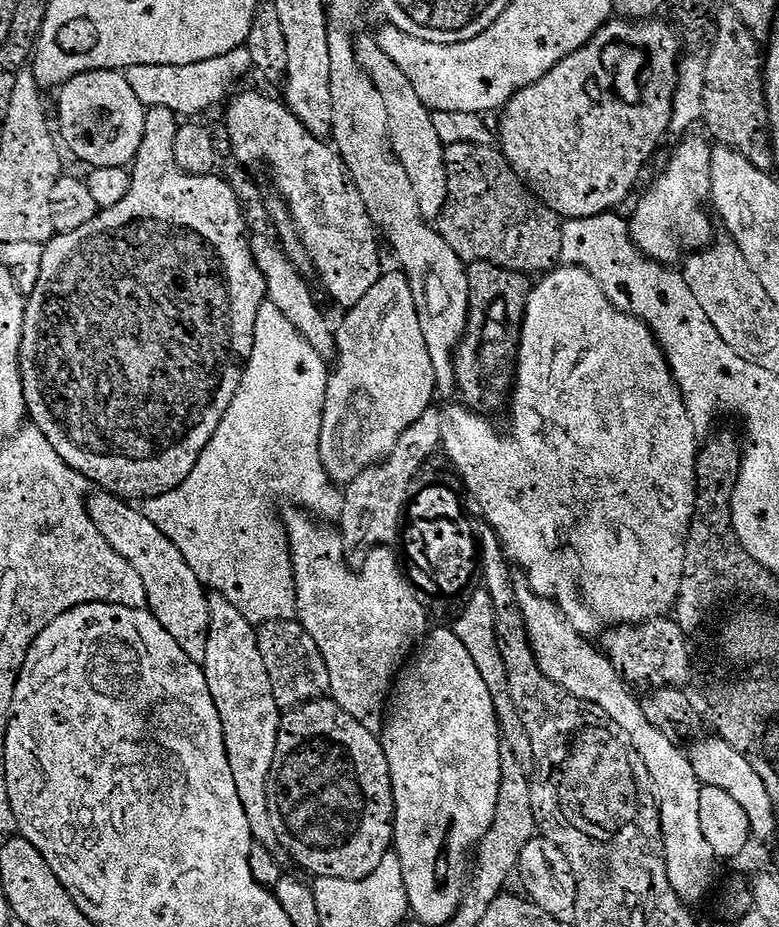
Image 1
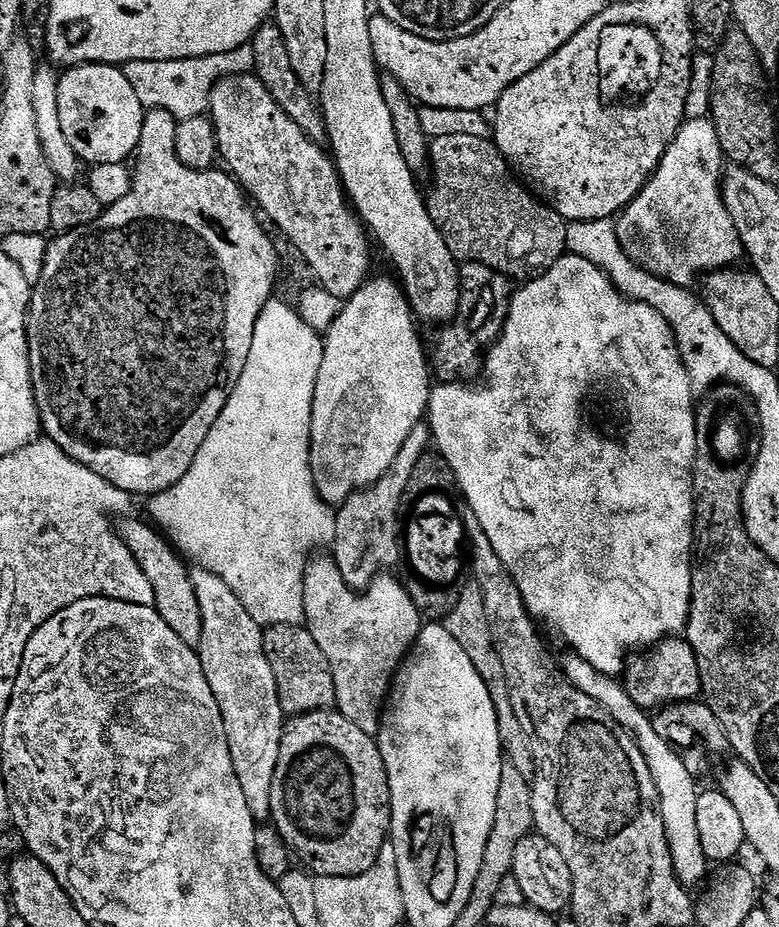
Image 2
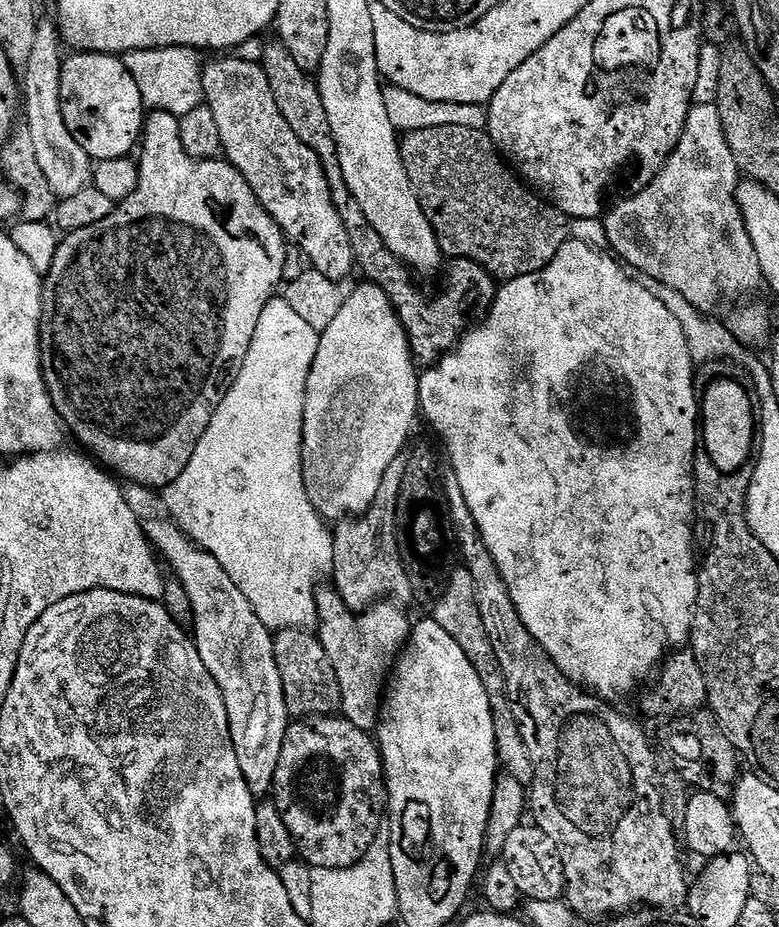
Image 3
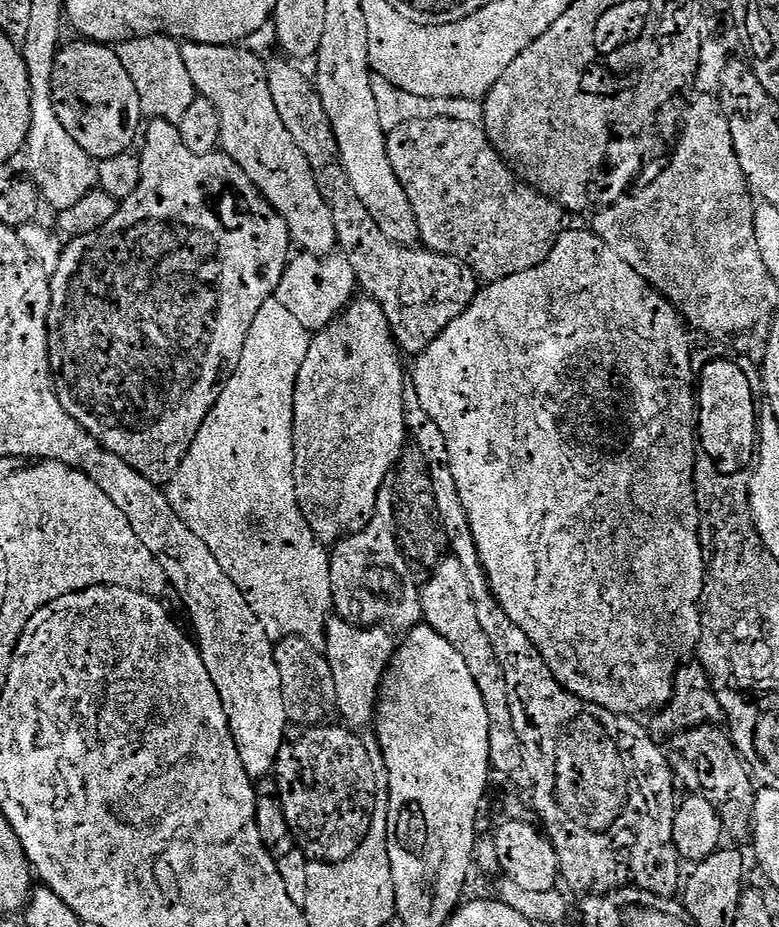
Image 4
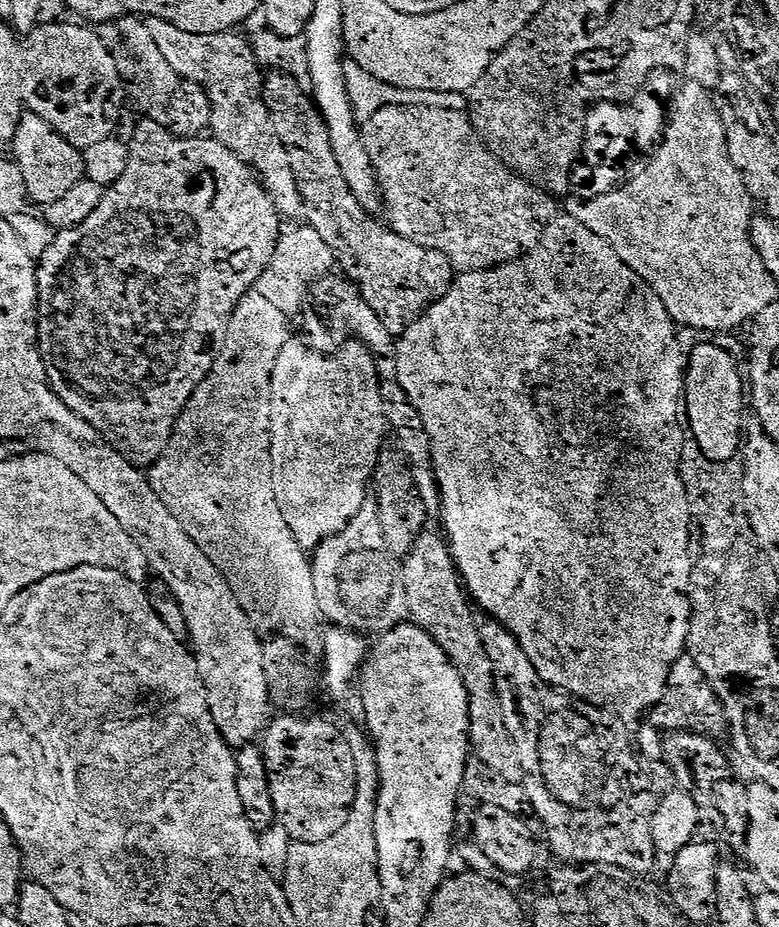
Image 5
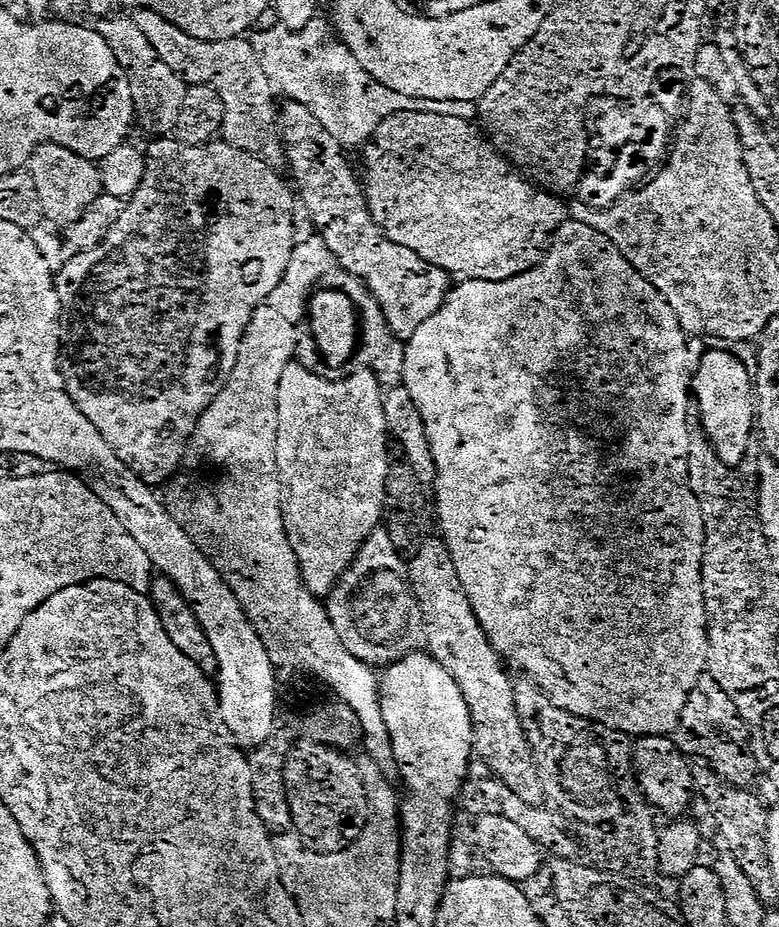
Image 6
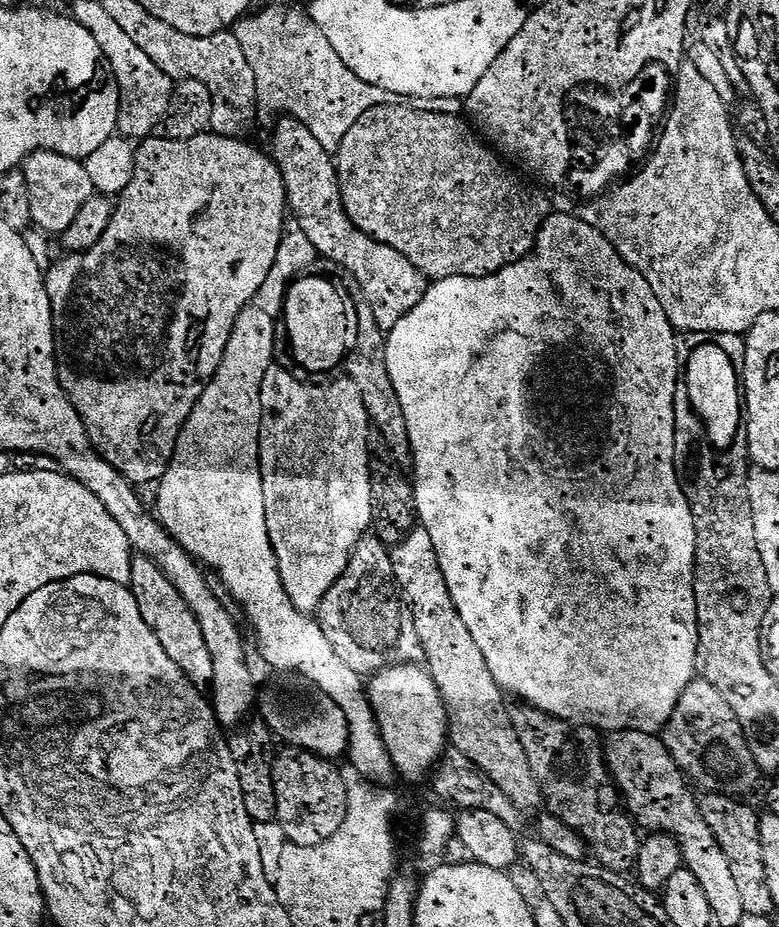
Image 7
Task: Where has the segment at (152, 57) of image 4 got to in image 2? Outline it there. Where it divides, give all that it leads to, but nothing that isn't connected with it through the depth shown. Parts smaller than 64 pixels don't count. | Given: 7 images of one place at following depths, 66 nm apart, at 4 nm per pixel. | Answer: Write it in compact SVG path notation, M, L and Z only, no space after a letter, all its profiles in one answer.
M215 56L202 59L134 62L123 67L122 74L132 83L134 94L141 99L147 111L166 110L177 121L203 117L213 105L212 96L223 77L221 61Z

